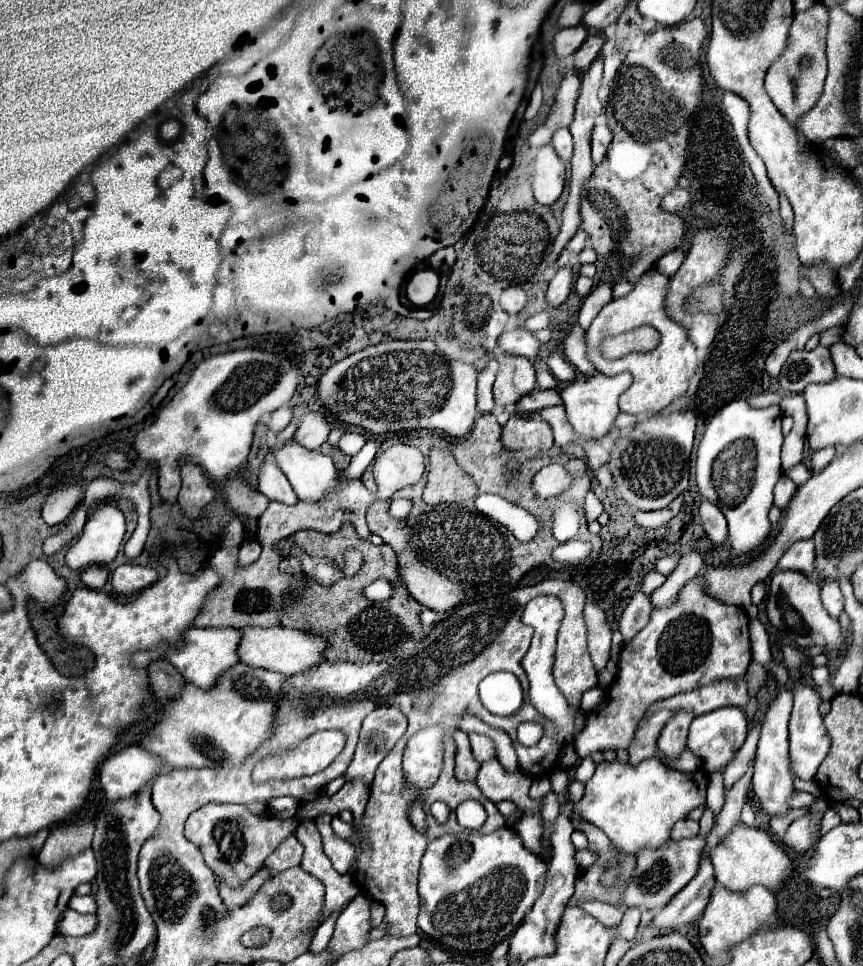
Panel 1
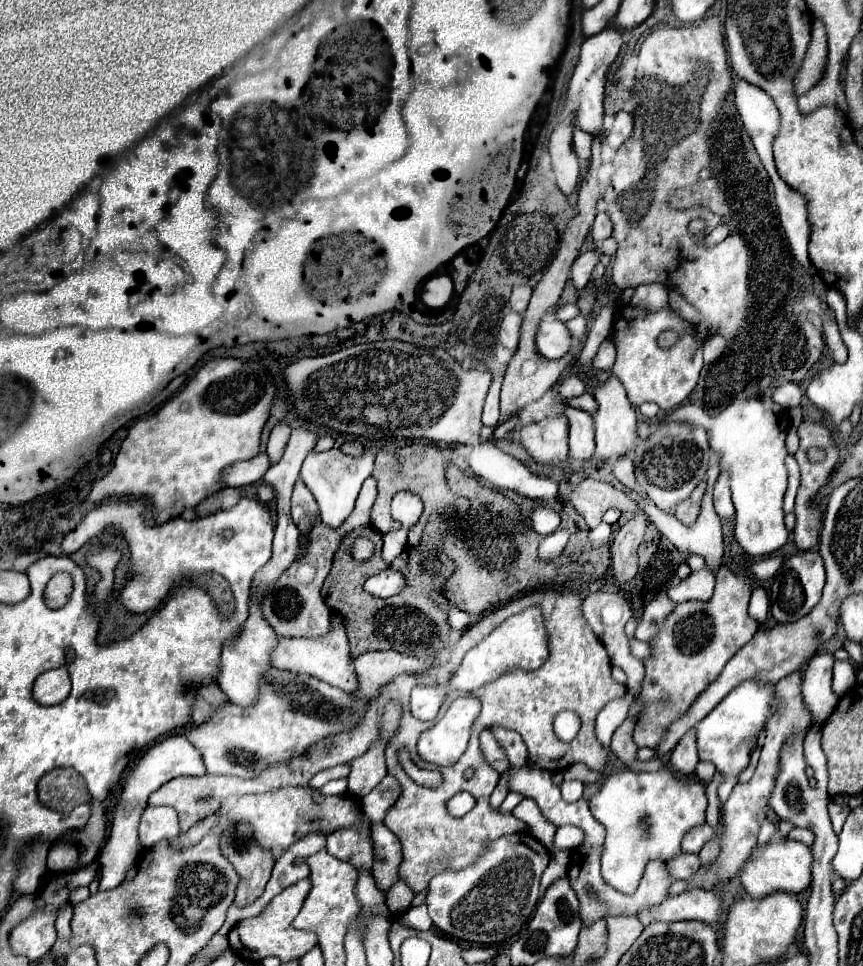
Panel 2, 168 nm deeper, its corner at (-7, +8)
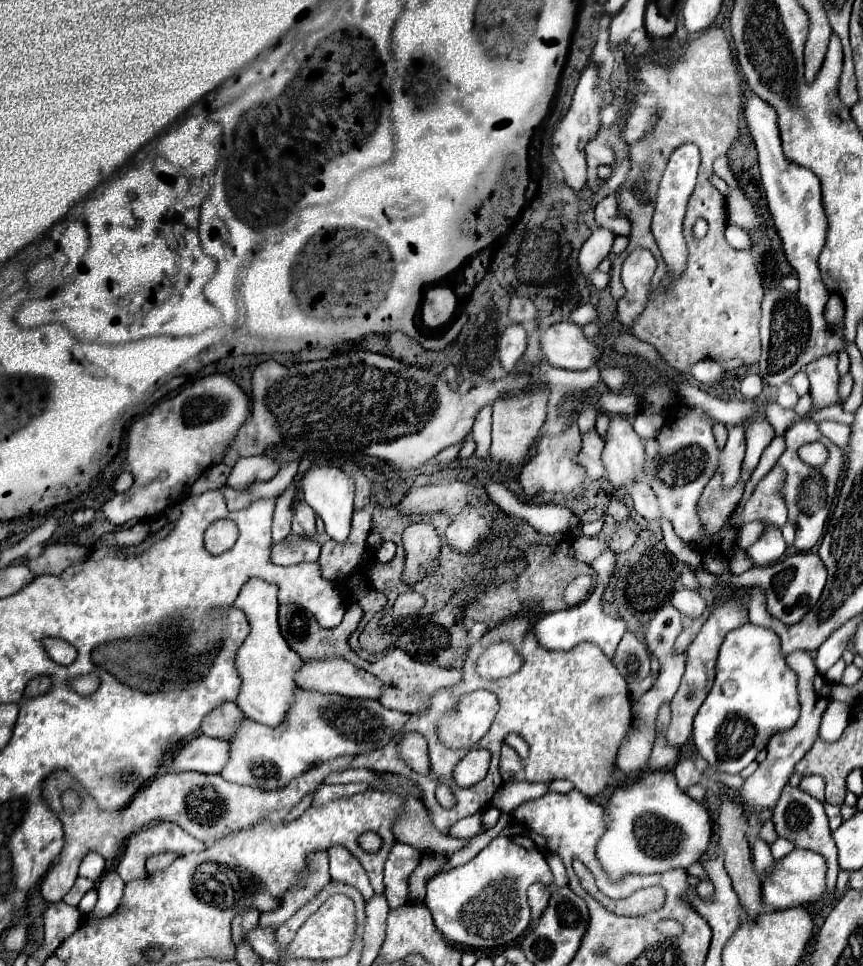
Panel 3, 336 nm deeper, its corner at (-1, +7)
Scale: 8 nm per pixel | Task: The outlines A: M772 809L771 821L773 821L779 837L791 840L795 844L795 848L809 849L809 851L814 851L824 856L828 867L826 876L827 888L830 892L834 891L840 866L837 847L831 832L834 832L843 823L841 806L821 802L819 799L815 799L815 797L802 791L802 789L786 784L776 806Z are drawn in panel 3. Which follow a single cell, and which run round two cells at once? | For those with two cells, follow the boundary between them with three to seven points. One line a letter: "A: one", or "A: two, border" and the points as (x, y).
A: two, border (823, 802), (824, 812), (828, 818), (828, 825), (831, 831)

